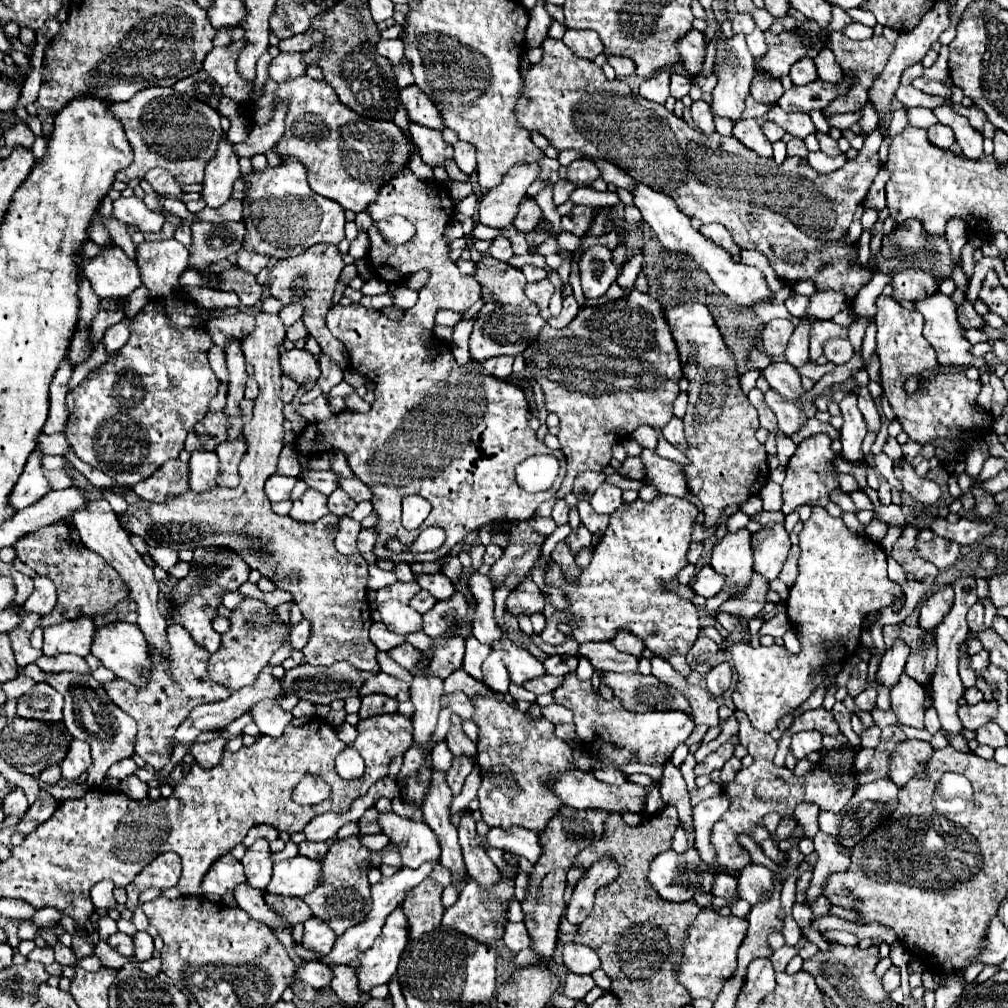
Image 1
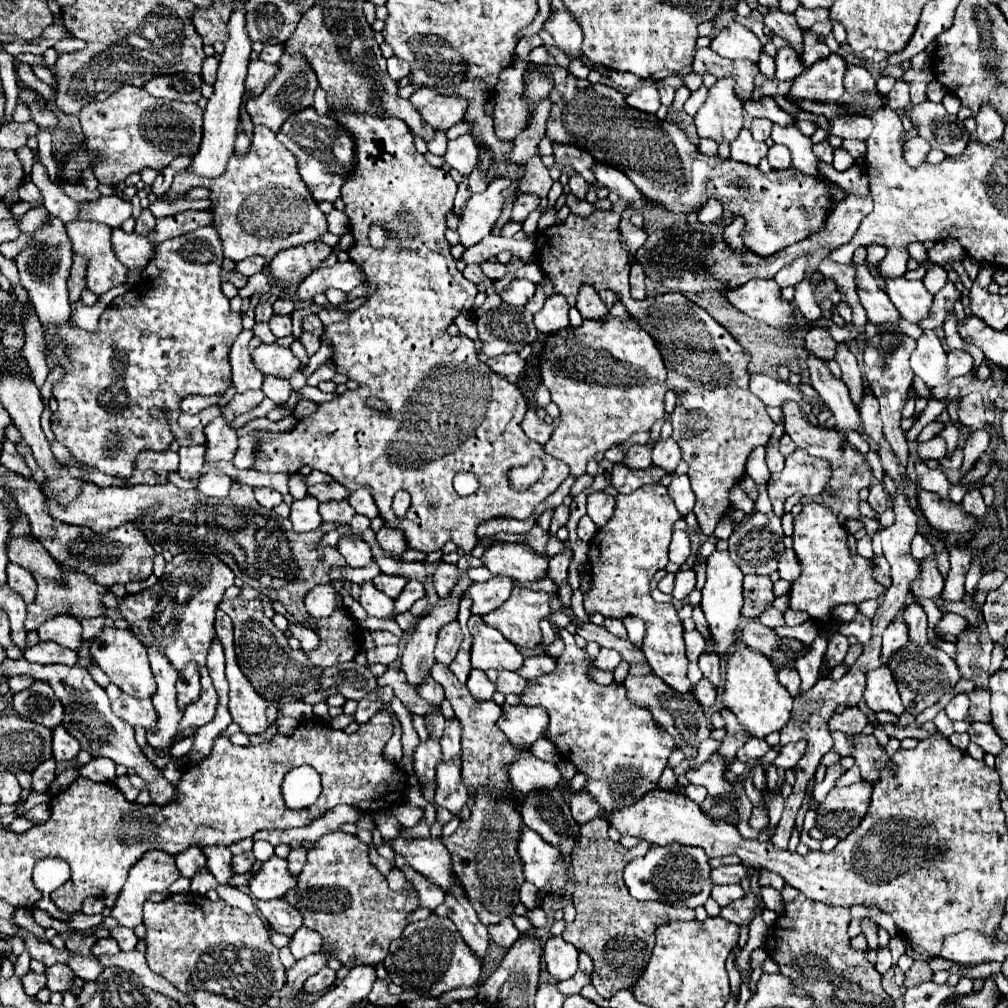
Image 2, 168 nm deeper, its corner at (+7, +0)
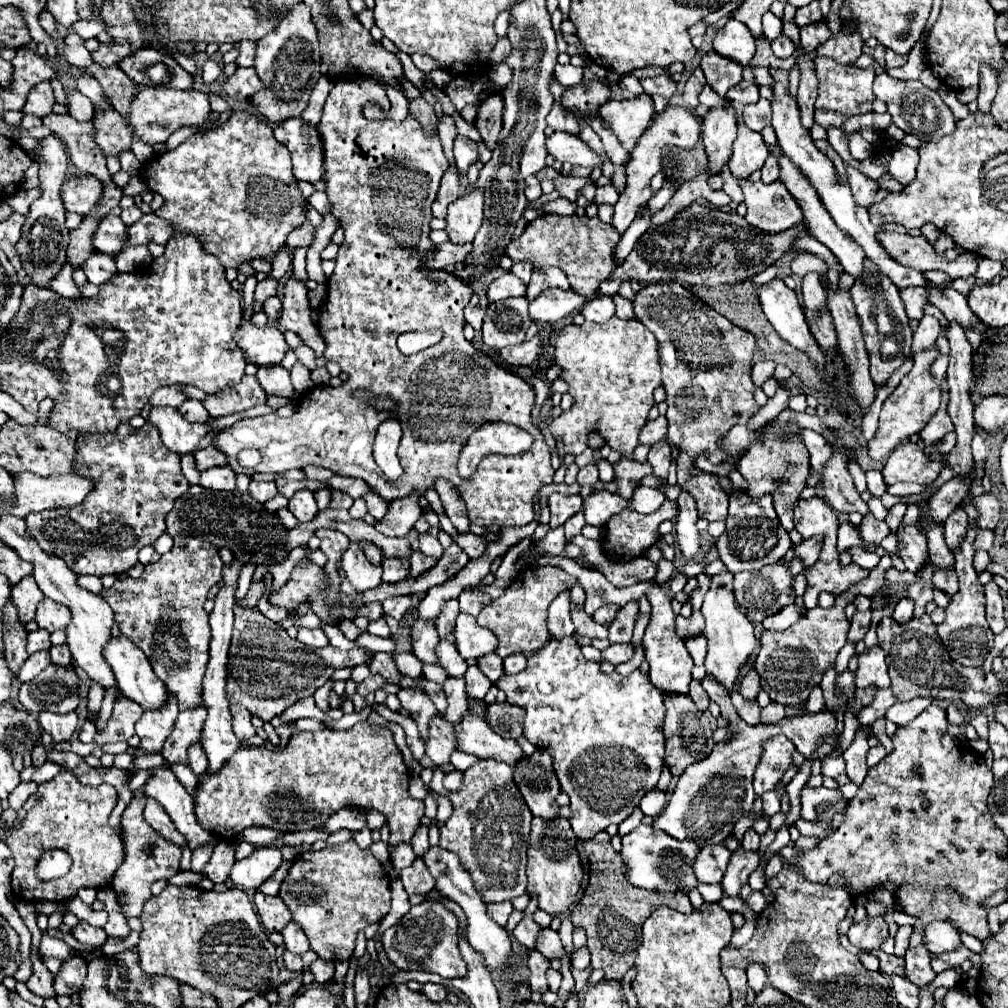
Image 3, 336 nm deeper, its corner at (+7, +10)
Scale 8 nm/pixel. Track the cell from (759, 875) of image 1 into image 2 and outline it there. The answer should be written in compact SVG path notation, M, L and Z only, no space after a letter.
M738 864L738 866L720 866L720 868L712 868L710 880L714 886L718 884L740 884L740 880L746 876L746 866Z

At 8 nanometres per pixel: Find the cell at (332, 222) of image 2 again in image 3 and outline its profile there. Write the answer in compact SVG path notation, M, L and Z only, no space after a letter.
M314 192L308 200L310 200L310 204L312 204L320 214L330 214L332 204L330 204L330 200L328 200L326 192Z

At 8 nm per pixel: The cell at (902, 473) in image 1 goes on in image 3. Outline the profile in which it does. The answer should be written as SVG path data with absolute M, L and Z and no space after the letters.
M982 494L972 498L974 508L978 510L978 518L974 520L974 524L978 528L988 528L994 530L998 520L1000 520L1000 502L994 494Z

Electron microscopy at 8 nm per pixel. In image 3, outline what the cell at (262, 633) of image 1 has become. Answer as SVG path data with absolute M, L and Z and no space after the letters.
M204 704L178 714L172 734L168 736L168 740L162 748L162 756L166 758L166 762L170 762L170 764L172 762L186 762L188 764L186 750L190 744L194 744L200 738L204 720L206 720L206 706Z

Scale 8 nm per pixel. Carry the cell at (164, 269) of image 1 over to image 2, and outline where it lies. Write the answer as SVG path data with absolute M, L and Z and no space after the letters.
M116 228L112 236L114 254L126 268L146 268L146 264L154 258L156 246L138 234L126 234L124 230Z

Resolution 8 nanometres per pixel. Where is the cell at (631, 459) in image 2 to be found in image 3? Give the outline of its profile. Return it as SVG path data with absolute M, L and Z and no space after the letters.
M658 416L656 420L648 422L640 432L640 444L652 446L652 444L660 442L662 438L666 438L666 428L668 428L668 422L664 416Z

